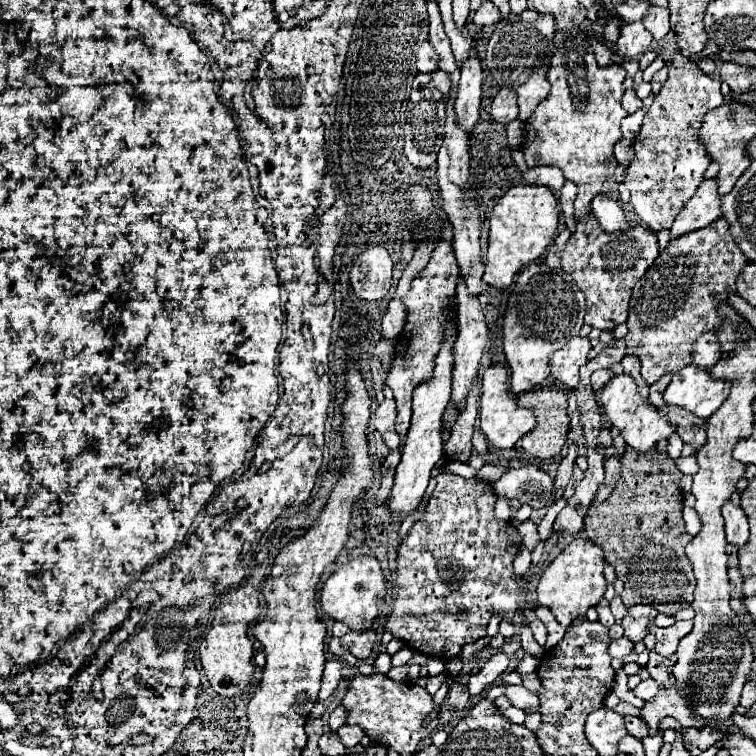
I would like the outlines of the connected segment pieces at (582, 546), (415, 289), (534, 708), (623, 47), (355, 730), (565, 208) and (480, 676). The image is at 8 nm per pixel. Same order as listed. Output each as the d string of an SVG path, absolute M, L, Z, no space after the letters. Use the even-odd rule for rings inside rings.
M582 537L574 539L542 573L536 589L538 603L548 607L560 625L568 627L576 617L586 615L586 611L602 599L606 591L606 579L604 579L602 567L604 567L602 549L590 539L582 539Z
M448 225L444 239L438 243L434 249L428 265L418 273L418 277L412 279L410 291L404 295L402 303L406 307L406 325L400 333L398 345L396 345L396 357L392 361L390 373L386 377L386 385L394 391L394 399L398 405L398 419L396 419L396 431L404 439L408 431L412 417L412 389L432 377L432 367L434 367L434 357L440 351L442 335L448 325L448 307L450 299L454 297L456 291L456 281L460 277L460 269L456 265L454 249L452 249L452 227ZM442 315L446 315L442 323Z
M512 685L512 687L508 687L504 695L512 701L512 705L524 709L526 713L538 713L538 709L540 709L538 697L536 697L534 693L530 693L530 691L528 691L526 687L522 687L522 685Z
M636 21L636 23L628 23L620 29L616 47L618 47L620 57L638 59L642 53L648 51L650 41L652 41L652 35L646 31L642 21Z
M344 725L344 727L340 727L336 733L338 733L338 737L342 739L342 743L344 743L348 749L354 747L354 745L358 745L360 739L364 737L364 731L362 731L360 727L356 727L356 725Z
M566 181L564 187L560 189L558 193L558 201L560 201L560 209L564 213L564 219L566 219L566 227L570 231L576 229L576 219L574 219L574 211L572 211L572 205L574 205L574 199L572 199L572 187L576 187L572 181Z
M504 653L494 655L476 675L470 675L470 679L468 679L470 697L482 695L506 669L508 669L508 655L504 655Z

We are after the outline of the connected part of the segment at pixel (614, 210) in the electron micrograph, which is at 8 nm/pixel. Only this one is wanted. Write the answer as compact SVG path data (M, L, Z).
M596 195L592 199L592 213L606 233L616 233L616 231L628 229L624 211L620 209L620 205L616 201L608 199L606 195Z

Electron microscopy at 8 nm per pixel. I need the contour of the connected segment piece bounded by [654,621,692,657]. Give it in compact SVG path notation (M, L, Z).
M678 621L674 623L672 627L664 627L664 629L656 629L654 635L656 635L656 647L654 651L662 657L668 657L668 655L674 655L676 651L676 645L678 641L688 635L692 629L692 621Z

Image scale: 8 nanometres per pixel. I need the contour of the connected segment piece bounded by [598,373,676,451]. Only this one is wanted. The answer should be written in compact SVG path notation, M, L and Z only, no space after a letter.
M616 375L612 377L606 387L598 393L598 407L604 413L604 417L608 419L608 423L612 427L616 427L620 431L620 435L624 437L626 445L634 451L650 451L656 447L656 443L660 439L668 439L676 427L672 427L658 411L654 405L644 405L642 399L636 393L636 383L632 377L628 375Z

